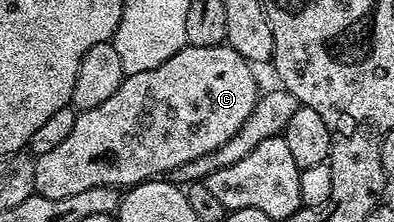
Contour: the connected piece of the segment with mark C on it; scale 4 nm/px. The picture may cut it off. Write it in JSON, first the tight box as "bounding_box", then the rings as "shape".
{"bounding_box":[34,44,260,200],"shape":[[[187,44],[155,70],[127,74],[120,88],[116,88],[115,94],[108,96],[100,108],[88,108],[78,114],[71,134],[58,147],[34,158],[34,193],[48,196],[48,200],[60,200],[97,186],[129,188],[138,182],[169,175],[177,166],[188,164],[188,160],[196,160],[196,156],[204,156],[220,148],[220,144],[232,140],[232,136],[240,132],[244,120],[248,120],[259,100],[260,89],[254,79],[254,70],[255,67],[231,46]]]}

